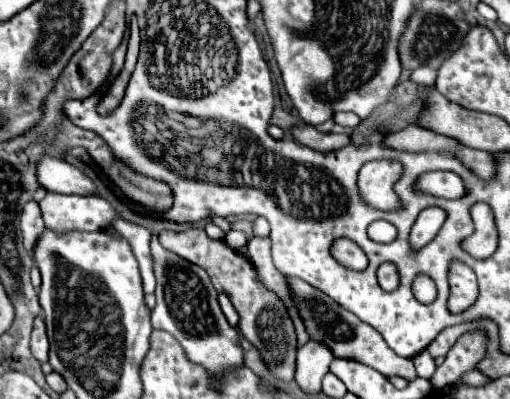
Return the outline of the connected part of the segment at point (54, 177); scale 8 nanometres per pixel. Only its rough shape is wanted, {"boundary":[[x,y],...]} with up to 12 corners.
{"boundary":[[44,156],[40,186],[60,194],[96,194],[96,184],[62,158]]}

